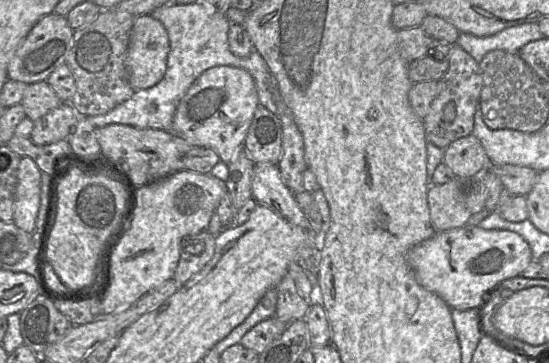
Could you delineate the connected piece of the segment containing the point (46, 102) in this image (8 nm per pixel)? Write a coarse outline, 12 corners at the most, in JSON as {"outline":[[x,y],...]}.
{"outline":[[47,81],[29,84],[21,101],[38,120],[62,103]]}

